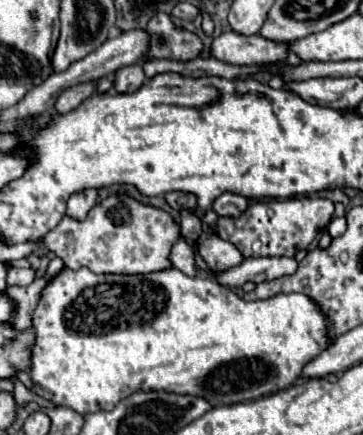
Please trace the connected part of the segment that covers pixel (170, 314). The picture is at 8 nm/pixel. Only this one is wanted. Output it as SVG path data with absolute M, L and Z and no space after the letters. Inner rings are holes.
M64 267L42 289L40 301L32 313L32 331L36 335L36 343L30 347L32 393L48 399L56 407L74 409L80 415L88 415L96 411L110 411L120 399L134 395L136 391L168 391L168 393L178 393L178 395L194 395L194 397L208 399L212 405L252 401L252 399L282 391L284 387L290 387L292 383L296 383L302 373L302 367L332 343L326 335L326 321L324 321L322 311L312 299L308 299L302 293L288 293L288 295L280 293L264 301L244 301L236 293L232 293L228 287L208 277L202 277L202 275L188 277L178 269L168 269L168 271L148 273L148 275L96 275L88 267L82 267L78 271Z

